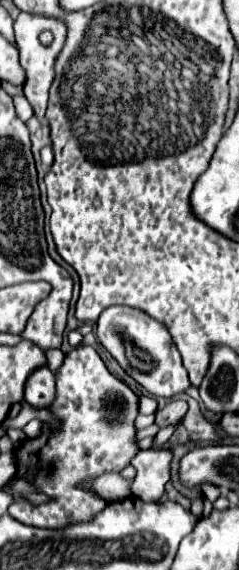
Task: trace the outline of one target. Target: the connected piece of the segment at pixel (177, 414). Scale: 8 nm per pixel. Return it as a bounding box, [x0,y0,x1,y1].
[155,400,187,426]

